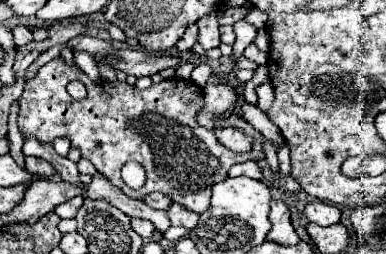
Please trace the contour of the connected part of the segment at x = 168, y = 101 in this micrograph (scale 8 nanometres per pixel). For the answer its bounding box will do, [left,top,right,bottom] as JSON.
[18,57,262,213]

